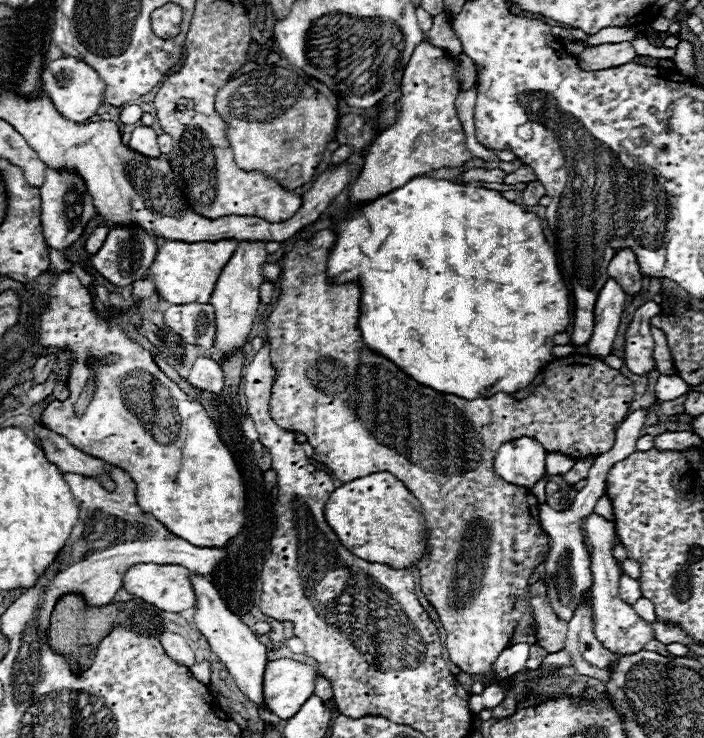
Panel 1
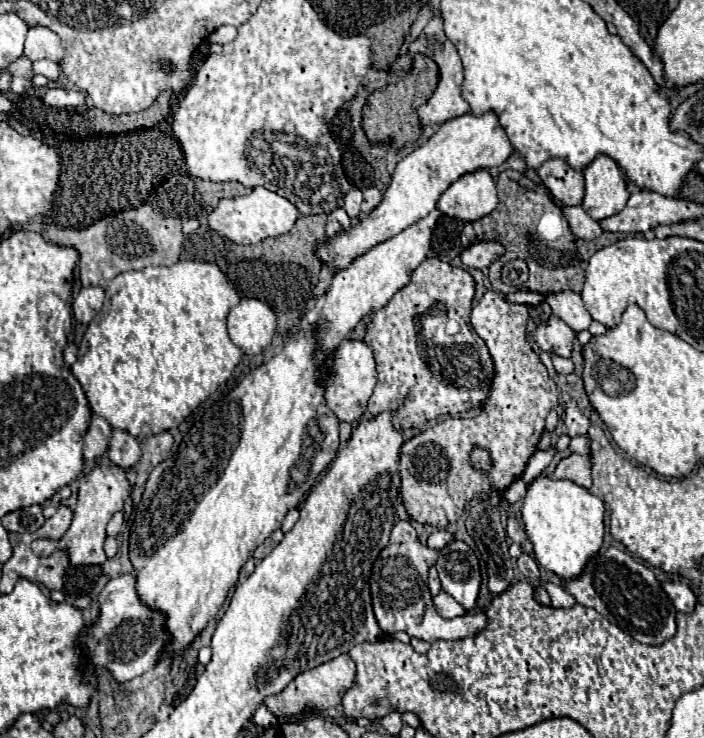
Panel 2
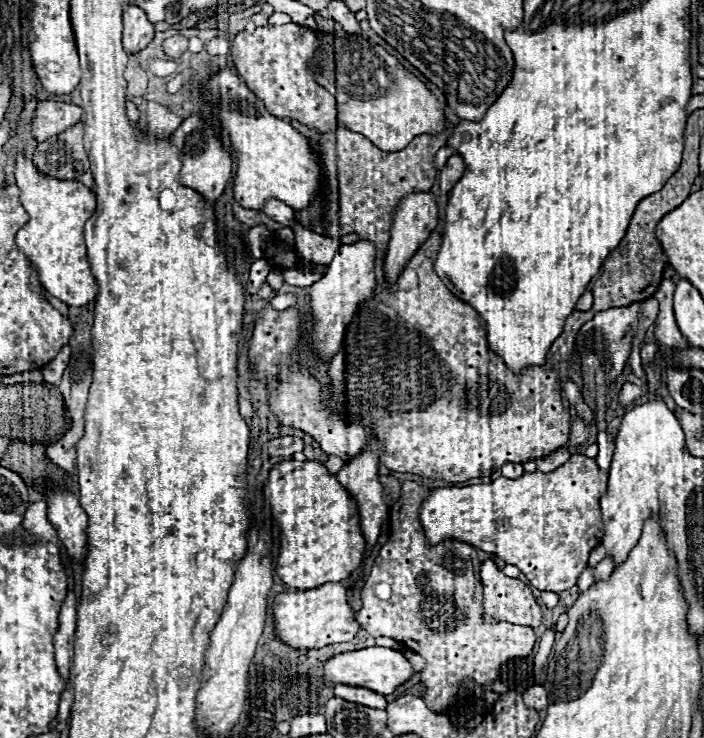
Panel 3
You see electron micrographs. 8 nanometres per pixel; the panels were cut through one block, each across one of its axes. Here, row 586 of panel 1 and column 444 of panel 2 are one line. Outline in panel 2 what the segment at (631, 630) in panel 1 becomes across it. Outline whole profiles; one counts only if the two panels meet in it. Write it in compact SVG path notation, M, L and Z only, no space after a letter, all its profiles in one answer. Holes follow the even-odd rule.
M442 590L438 596L434 596L434 606L436 606L436 610L438 610L438 614L440 614L442 618L456 618L456 616L462 616L462 614L466 612L456 600L452 600L452 596L448 596L444 590Z

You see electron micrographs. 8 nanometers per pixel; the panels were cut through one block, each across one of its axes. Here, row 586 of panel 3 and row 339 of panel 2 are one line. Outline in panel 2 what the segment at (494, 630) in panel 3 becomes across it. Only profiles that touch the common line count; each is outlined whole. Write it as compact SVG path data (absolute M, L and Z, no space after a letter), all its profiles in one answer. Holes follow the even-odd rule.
M426 258L412 274L408 286L372 316L364 342L372 348L378 384L370 396L372 416L392 412L396 430L420 428L442 414L478 408L492 388L494 364L486 344L472 336L470 302L474 278L438 258Z

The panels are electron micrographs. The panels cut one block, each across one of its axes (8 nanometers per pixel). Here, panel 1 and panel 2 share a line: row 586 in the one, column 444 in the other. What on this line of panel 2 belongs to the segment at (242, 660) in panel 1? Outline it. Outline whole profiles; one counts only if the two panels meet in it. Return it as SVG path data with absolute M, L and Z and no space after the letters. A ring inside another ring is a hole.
M476 170L458 178L438 200L438 212L474 222L490 214L498 204L496 184L486 170Z

